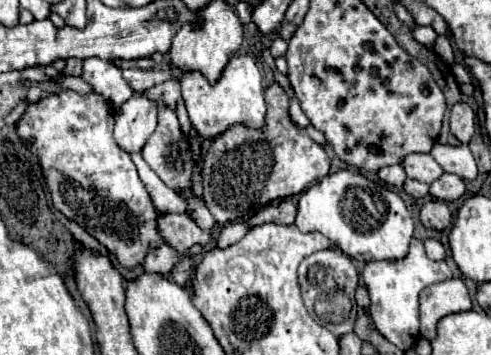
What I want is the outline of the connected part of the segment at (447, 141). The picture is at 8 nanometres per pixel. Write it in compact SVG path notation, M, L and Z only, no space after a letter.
M446 111L446 117L444 117L444 125L442 125L442 133L438 137L438 143L442 143L442 145L460 145L458 139L448 129L448 111Z

